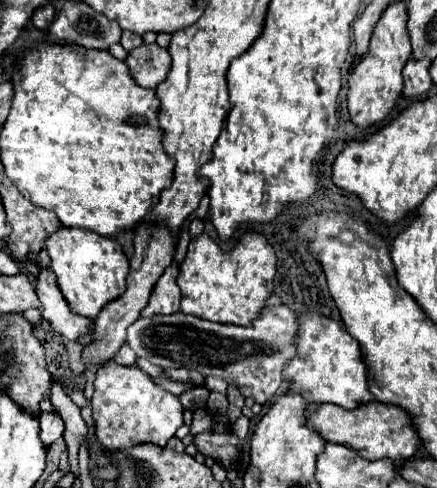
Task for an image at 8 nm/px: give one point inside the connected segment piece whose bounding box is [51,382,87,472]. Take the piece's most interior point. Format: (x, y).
(75, 434)

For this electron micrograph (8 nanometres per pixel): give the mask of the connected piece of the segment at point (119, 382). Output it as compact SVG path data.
M105 362L97 370L95 392L91 398L93 418L97 424L97 440L105 450L123 450L131 444L155 442L167 444L169 438L183 426L183 404L179 396L157 386L153 378L139 366L121 366L117 362Z

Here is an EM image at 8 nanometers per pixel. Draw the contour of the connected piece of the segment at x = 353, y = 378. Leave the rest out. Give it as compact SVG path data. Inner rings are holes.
M317 310L303 312L297 320L297 356L291 358L283 368L283 380L287 382L289 392L303 396L307 402L333 402L347 410L371 402L373 394L369 392L365 362L357 340L349 336L335 320Z

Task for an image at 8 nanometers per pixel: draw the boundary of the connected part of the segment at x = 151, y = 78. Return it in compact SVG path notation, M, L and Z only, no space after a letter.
M143 44L133 48L125 62L135 82L151 90L155 90L171 70L171 54L159 44Z

